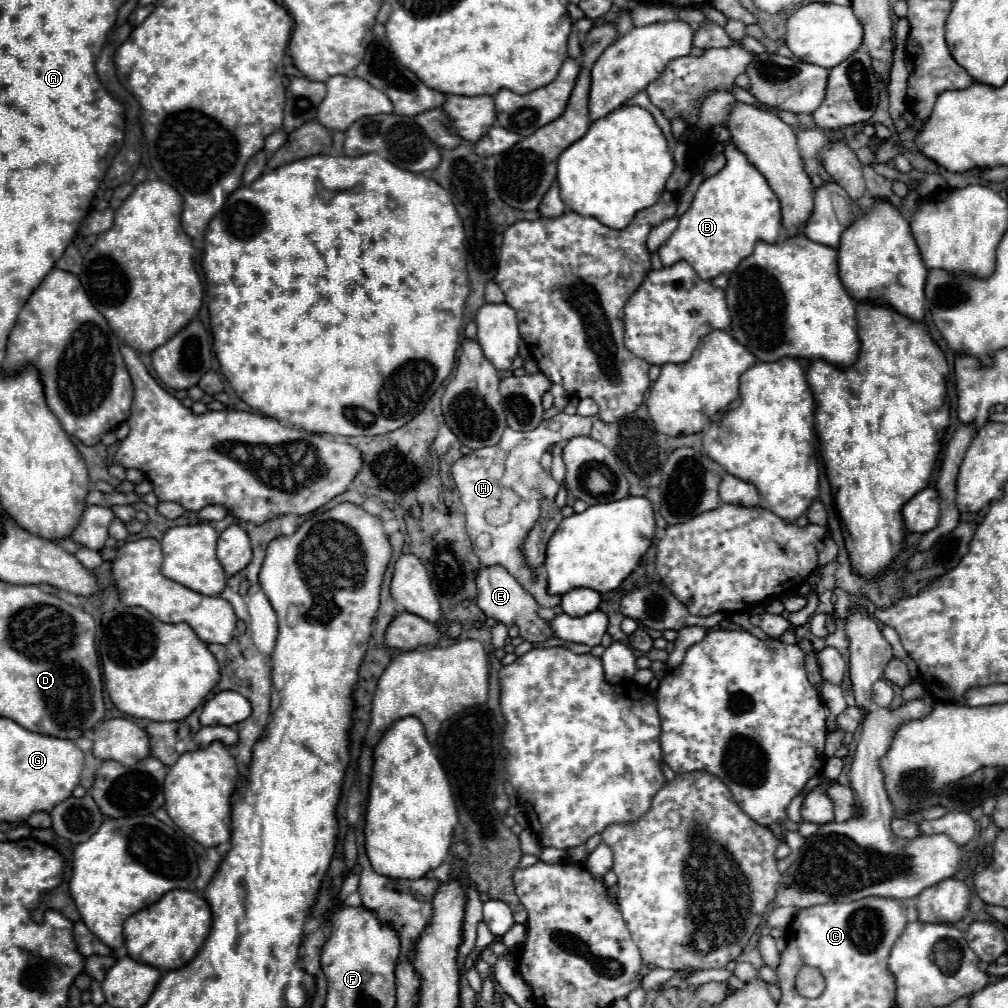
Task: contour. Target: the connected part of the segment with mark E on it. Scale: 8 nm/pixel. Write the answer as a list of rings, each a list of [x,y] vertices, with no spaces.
[[[482,566],[478,570],[478,580],[476,580],[476,588],[478,588],[478,596],[476,596],[476,604],[478,608],[498,620],[504,622],[506,626],[516,624],[520,628],[520,636],[526,642],[546,642],[548,638],[552,638],[552,630],[548,628],[546,620],[540,618],[538,610],[538,602],[534,600],[534,596],[530,596],[530,592],[526,592],[526,588],[522,588],[522,584],[518,584],[518,580],[514,580],[514,576],[510,576],[510,572],[506,572],[506,568],[502,566]]]

